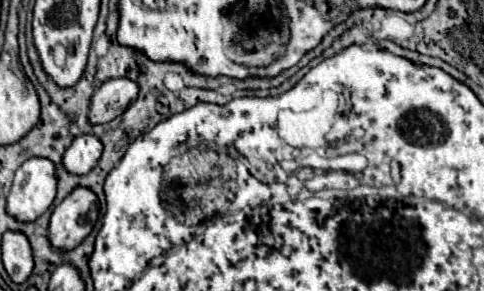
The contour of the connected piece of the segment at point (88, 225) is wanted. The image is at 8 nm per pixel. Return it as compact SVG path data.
M75 188L51 214L49 240L51 246L69 252L77 248L93 230L99 216L97 196L87 188Z

